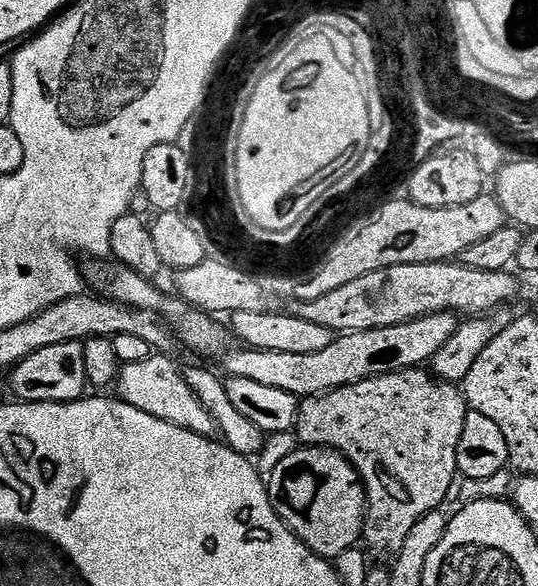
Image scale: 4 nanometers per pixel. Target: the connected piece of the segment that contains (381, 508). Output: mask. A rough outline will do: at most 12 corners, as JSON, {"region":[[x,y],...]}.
{"region":[[425,369],[304,396],[295,436],[365,485],[395,553],[458,478],[469,404]]}

